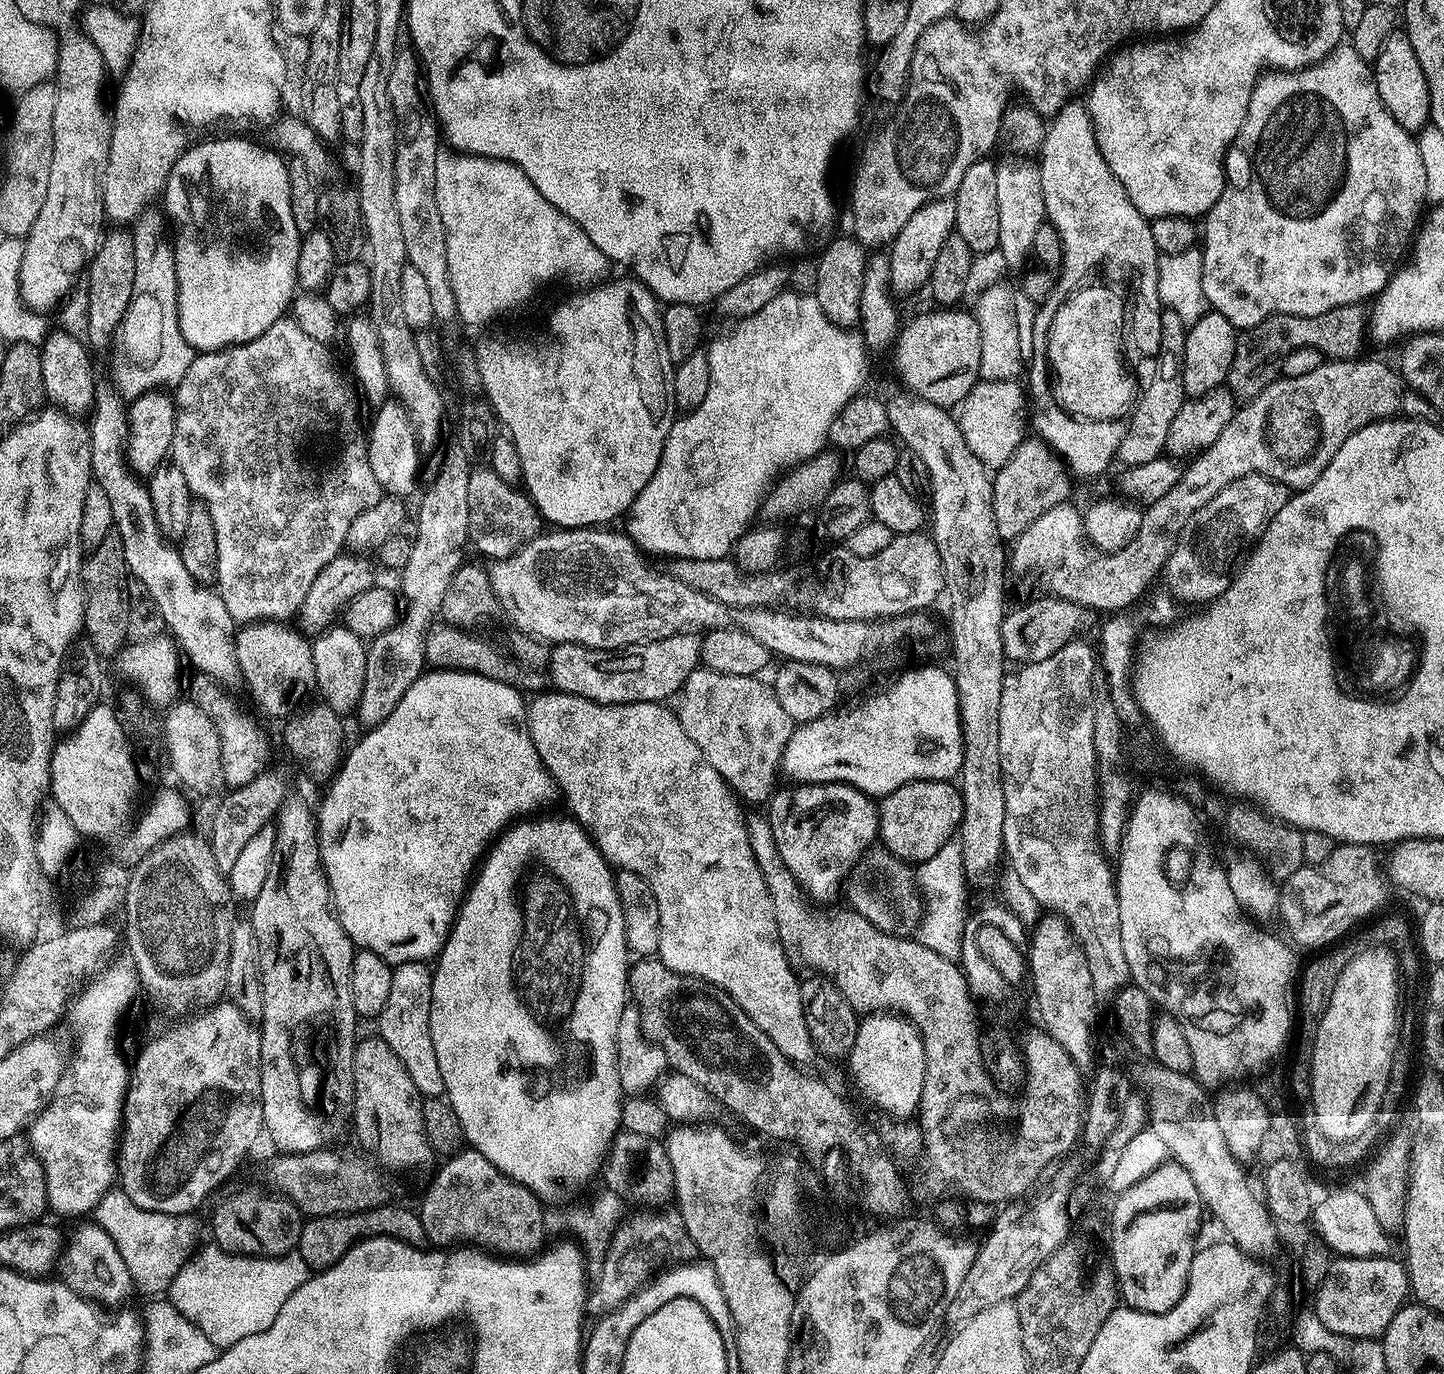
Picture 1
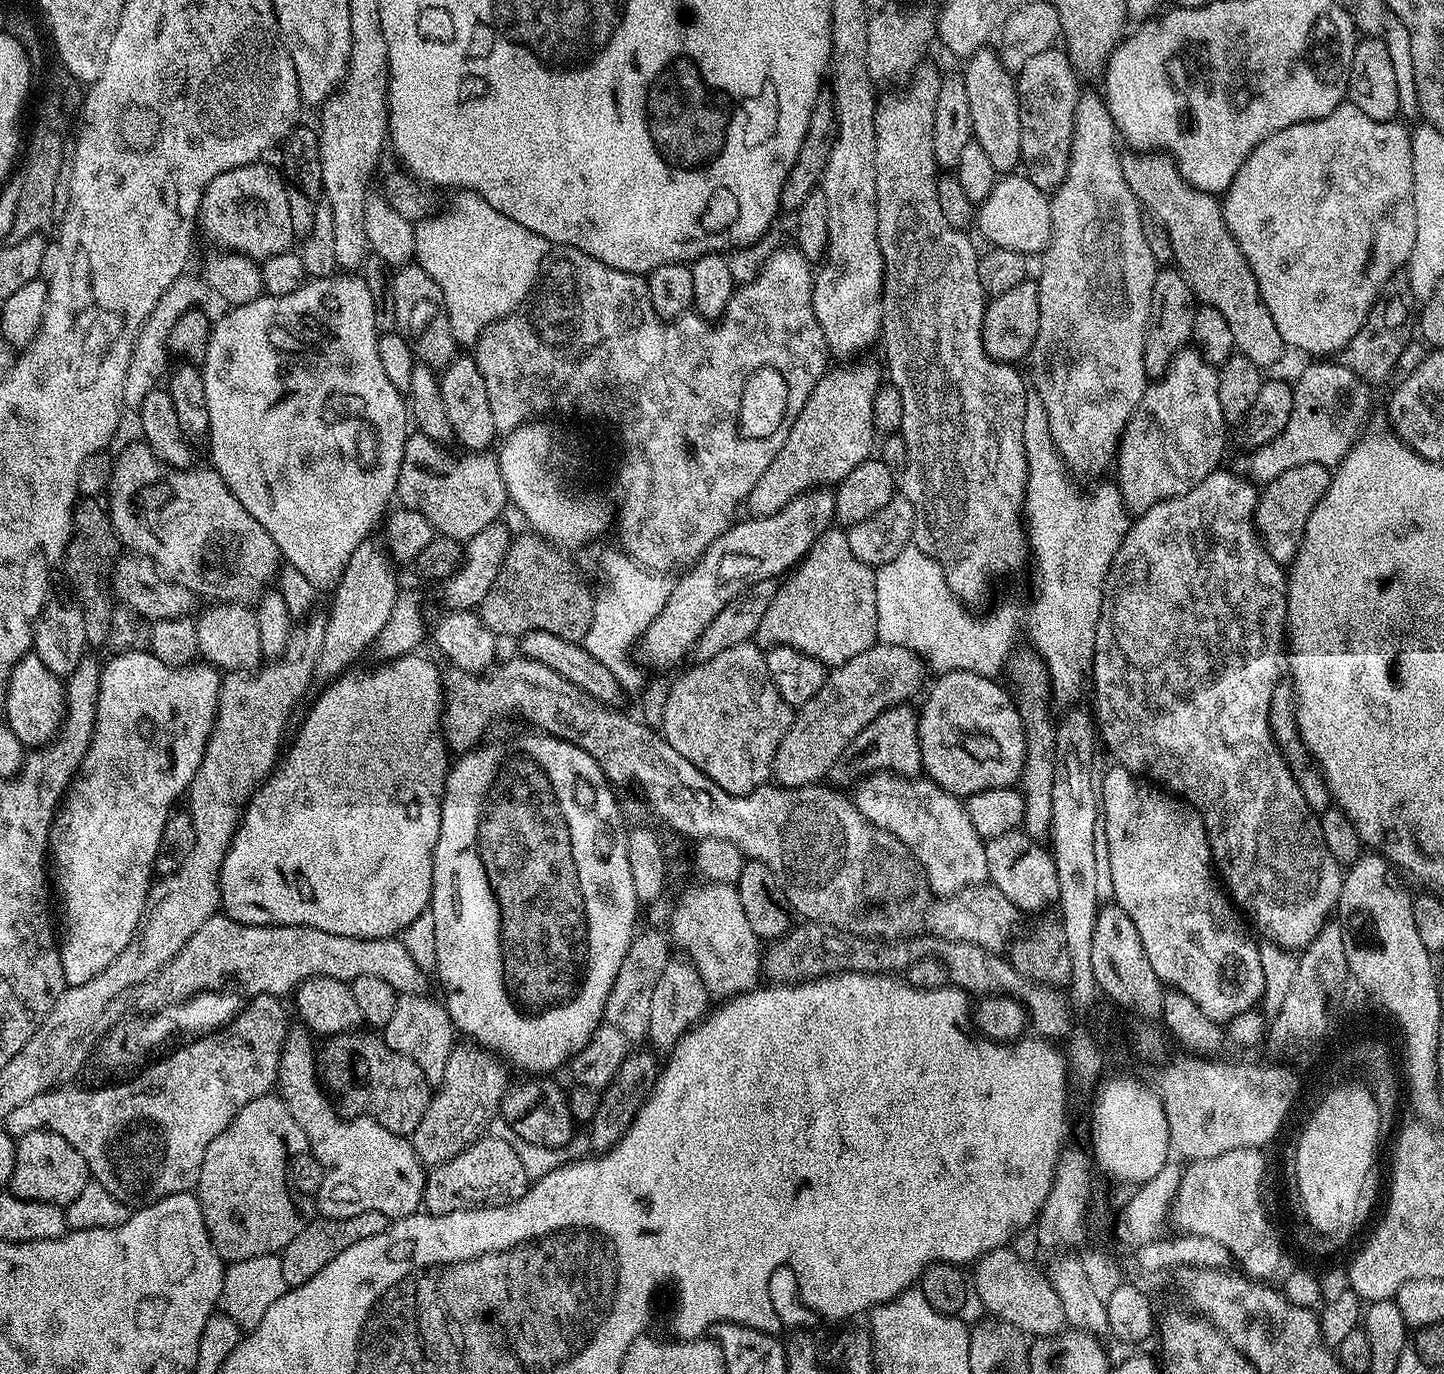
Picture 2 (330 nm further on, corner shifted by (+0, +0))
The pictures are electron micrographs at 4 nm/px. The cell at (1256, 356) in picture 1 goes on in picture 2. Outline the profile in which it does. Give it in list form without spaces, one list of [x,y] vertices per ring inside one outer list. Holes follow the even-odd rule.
[[[1401,270],[1384,283],[1362,330],[1358,330],[1358,334],[1354,334],[1354,338],[1350,338],[1348,345],[1338,353],[1339,363],[1358,374],[1360,380],[1375,386],[1379,380],[1395,373],[1398,354],[1402,354],[1402,350],[1406,350],[1408,343],[1414,339],[1417,324],[1418,301],[1408,281],[1407,271]]]

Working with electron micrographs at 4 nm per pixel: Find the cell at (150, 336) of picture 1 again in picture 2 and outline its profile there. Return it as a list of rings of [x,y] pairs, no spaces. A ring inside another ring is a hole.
[[[200,274],[179,276],[174,282],[170,282],[170,286],[166,286],[166,294],[162,294],[162,298],[158,298],[154,310],[146,318],[146,322],[136,334],[136,340],[132,343],[130,367],[126,369],[126,386],[124,387],[125,409],[138,410],[142,406],[142,398],[146,398],[146,394],[150,394],[150,390],[157,388],[165,379],[164,363],[170,360],[168,350],[170,330],[174,330],[174,322],[178,322],[178,318],[182,318],[182,314],[186,314],[186,310],[197,306],[206,314],[206,318],[212,325],[221,320],[220,312],[226,315],[230,307],[226,298],[222,298],[222,294],[218,294],[218,290],[211,288]]]

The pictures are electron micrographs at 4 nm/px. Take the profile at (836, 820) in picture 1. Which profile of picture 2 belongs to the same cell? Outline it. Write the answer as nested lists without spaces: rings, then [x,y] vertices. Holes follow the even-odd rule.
[[[908,702],[896,704],[892,708],[887,708],[882,714],[878,714],[878,718],[874,718],[874,722],[870,722],[870,726],[862,729],[858,738],[854,738],[850,742],[850,746],[846,746],[842,750],[838,762],[834,762],[834,766],[828,772],[827,779],[836,786],[844,786],[840,784],[852,786],[861,778],[872,775],[873,772],[895,772],[898,776],[919,777],[922,769],[920,747],[918,746],[918,722],[916,721],[918,712],[915,707],[911,708],[912,706]]]

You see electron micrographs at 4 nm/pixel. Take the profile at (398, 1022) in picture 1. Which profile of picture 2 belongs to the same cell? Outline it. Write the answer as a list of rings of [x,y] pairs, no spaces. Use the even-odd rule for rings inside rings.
[[[400,994],[396,997],[394,1014],[390,1022],[382,1030],[386,1046],[390,1050],[398,1050],[398,1054],[406,1054],[410,1062],[418,1065],[418,1070],[426,1074],[426,1082],[430,1086],[439,1086],[444,1077],[446,1062],[454,1047],[454,1029],[447,1007],[436,1000],[431,1000],[428,994]]]

